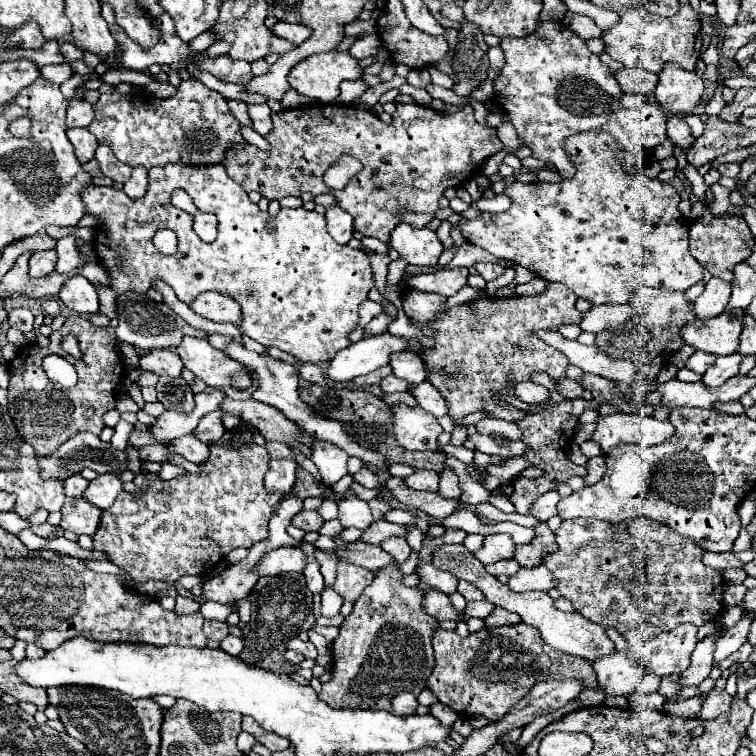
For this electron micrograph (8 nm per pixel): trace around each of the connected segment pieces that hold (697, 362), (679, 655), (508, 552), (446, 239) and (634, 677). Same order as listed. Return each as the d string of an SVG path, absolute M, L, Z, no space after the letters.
M696 351L688 361L686 361L686 367L694 373L700 373L704 375L706 369L716 361L716 355L710 355L710 353L704 353L704 351Z
M642 623L638 627L632 627L630 631L626 631L624 639L628 641L628 645L632 647L632 651L636 653L636 657L652 671L656 673L658 677L664 677L664 675L670 675L670 673L682 673L686 671L686 667L690 665L690 655L696 647L696 627L692 623L682 623L678 627L674 627L672 631L662 631L660 627L656 625L648 625L648 623Z
M500 533L500 535L488 535L484 539L484 547L478 549L474 555L482 563L496 563L500 559L512 559L514 549L516 549L516 543L512 541L512 537L506 533Z
M444 219L444 221L440 223L440 227L436 229L436 233L440 235L440 241L444 243L446 249L450 249L450 247L454 245L454 241L452 241L452 237L450 237L450 227L452 227L452 223L450 223L448 219Z
M614 649L610 655L602 659L596 659L592 665L596 671L598 683L604 687L606 695L632 693L646 671L638 661L630 659L626 653L618 649Z

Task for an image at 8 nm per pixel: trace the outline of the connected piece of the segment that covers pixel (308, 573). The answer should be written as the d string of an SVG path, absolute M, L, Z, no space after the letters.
M306 557L306 567L304 567L304 577L308 581L308 589L318 595L324 589L324 577L320 573L320 565L316 561L316 557Z

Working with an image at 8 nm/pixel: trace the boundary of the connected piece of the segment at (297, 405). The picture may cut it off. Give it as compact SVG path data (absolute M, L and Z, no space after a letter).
M230 339L230 341L228 341L228 345L224 347L224 355L228 355L230 359L242 363L244 367L248 367L252 379L258 381L258 389L252 393L252 399L254 399L254 401L262 401L262 403L266 403L266 405L276 407L278 411L282 411L288 419L292 419L294 423L298 423L306 433L314 435L316 439L330 441L330 443L338 445L340 449L344 449L348 455L356 455L356 457L360 457L362 461L370 463L372 467L378 467L378 469L386 471L386 465L388 465L388 463L384 461L382 455L360 447L358 443L354 443L354 441L350 439L350 435L344 431L342 423L332 421L332 419L322 419L322 417L318 417L308 405L304 405L304 403L300 401L298 391L296 391L296 389L298 389L298 369L296 369L294 365L290 365L290 363L286 363L286 361L280 361L280 359L274 359L274 357L270 357L270 355L266 355L266 353L248 351L248 349L246 349L242 343L238 343L236 339Z

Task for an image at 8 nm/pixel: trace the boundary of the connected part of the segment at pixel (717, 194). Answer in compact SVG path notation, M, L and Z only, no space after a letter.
M714 183L710 189L712 189L712 195L714 195L714 197L712 197L712 203L710 203L710 211L712 211L712 213L722 215L722 213L732 213L732 211L734 211L734 213L742 215L742 211L728 201L728 195L730 195L728 189L724 189L724 187L718 185L718 183Z

